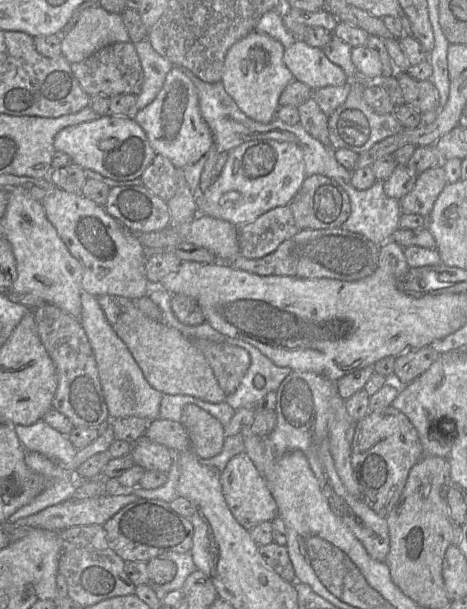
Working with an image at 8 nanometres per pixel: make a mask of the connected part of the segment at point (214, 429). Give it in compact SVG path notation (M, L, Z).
M187 404L180 422L189 434L192 451L200 459L209 459L221 452L225 426L218 419L195 404Z

